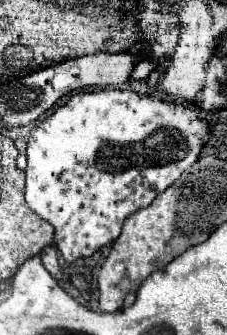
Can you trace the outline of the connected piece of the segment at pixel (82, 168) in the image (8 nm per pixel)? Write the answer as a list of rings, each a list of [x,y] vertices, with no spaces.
[[[118,88],[96,90],[96,92],[76,92],[64,106],[60,106],[50,118],[36,124],[30,132],[28,146],[26,146],[28,166],[24,170],[26,172],[26,202],[40,218],[44,218],[46,222],[50,222],[54,226],[54,246],[58,248],[58,252],[62,254],[62,258],[66,262],[74,262],[78,258],[88,258],[96,250],[114,242],[120,236],[122,224],[130,214],[134,214],[140,208],[146,208],[156,198],[156,194],[164,192],[170,184],[174,184],[180,178],[180,174],[198,160],[204,144],[208,142],[208,134],[210,134],[210,124],[202,116],[202,110],[198,110],[190,104],[176,104],[172,98],[164,98],[158,94],[146,94],[146,92],[134,92],[134,90],[118,90]]]

